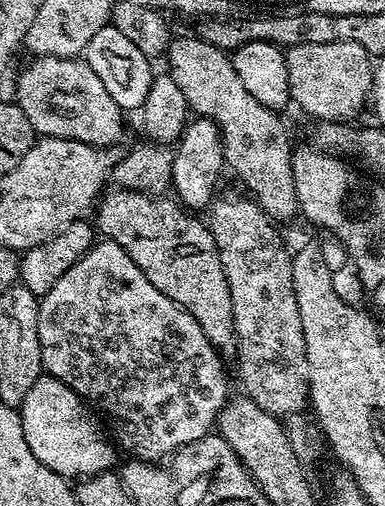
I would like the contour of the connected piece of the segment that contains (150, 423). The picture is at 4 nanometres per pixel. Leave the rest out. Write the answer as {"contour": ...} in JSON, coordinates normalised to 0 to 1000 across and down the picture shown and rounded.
{"contour":[[[278,472],[252,474],[239,492],[223,504],[213,504],[213,512],[203,512],[203,520],[192,520],[192,528],[182,528],[182,536],[171,536],[171,543],[161,543],[161,551],[151,551],[151,559],[140,559],[140,567],[130,567],[125,579],[101,589],[101,599],[99,678],[109,694],[112,735],[171,757],[171,765],[216,785],[231,802],[247,804],[273,826],[281,822],[291,830],[291,848],[301,854],[299,877],[314,889],[322,885],[327,893],[343,895],[332,899],[345,905],[405,915],[553,854],[571,814],[597,791],[592,737],[582,731],[584,708],[551,684],[545,670],[525,662],[525,646],[514,646],[504,623],[494,623],[470,603],[452,601],[431,583],[421,583],[421,575],[410,575],[410,567],[400,567],[400,559],[390,559],[390,551],[379,551],[369,536],[358,536],[358,520],[348,520],[348,512],[338,512],[338,504],[327,504],[327,496],[306,480]]]}

